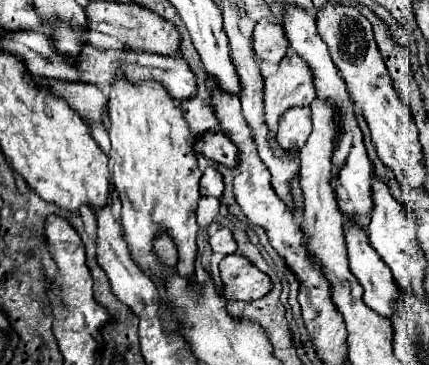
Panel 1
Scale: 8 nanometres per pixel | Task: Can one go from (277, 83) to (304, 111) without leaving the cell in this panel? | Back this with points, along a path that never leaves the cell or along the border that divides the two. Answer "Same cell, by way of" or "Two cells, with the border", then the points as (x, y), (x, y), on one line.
Two cells, with the border (292, 152), (278, 144), (277, 133), (280, 118), (282, 114), (286, 113), (286, 110), (303, 105), (310, 107)

